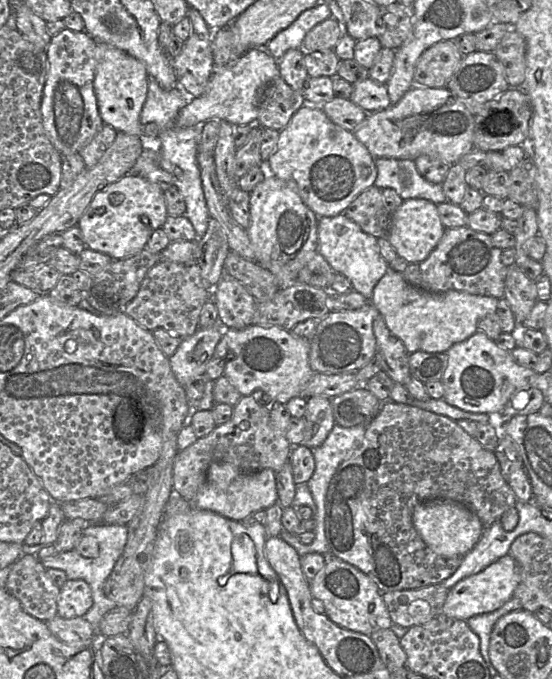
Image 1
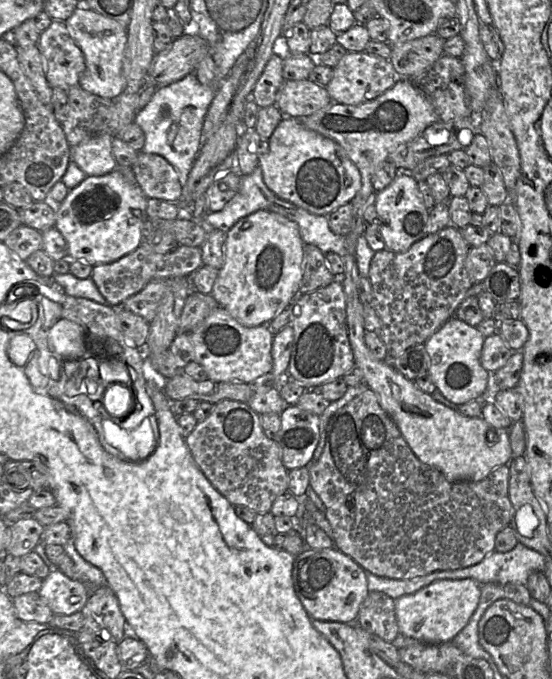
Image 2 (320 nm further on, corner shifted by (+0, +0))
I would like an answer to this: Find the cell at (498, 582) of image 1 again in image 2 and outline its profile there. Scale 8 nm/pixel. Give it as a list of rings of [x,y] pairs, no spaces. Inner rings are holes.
[[[441,579],[421,588],[413,594],[394,600],[399,633],[425,643],[444,643],[453,638],[468,624],[476,610],[481,589],[476,580]]]

